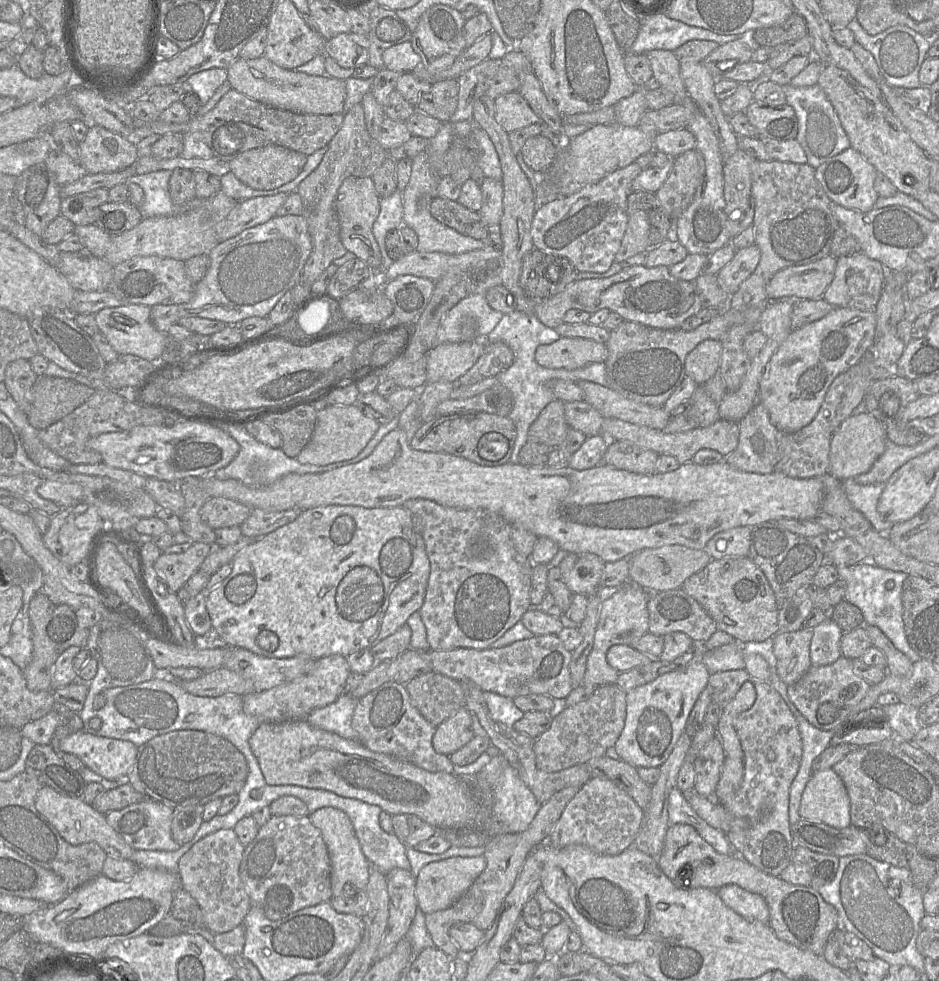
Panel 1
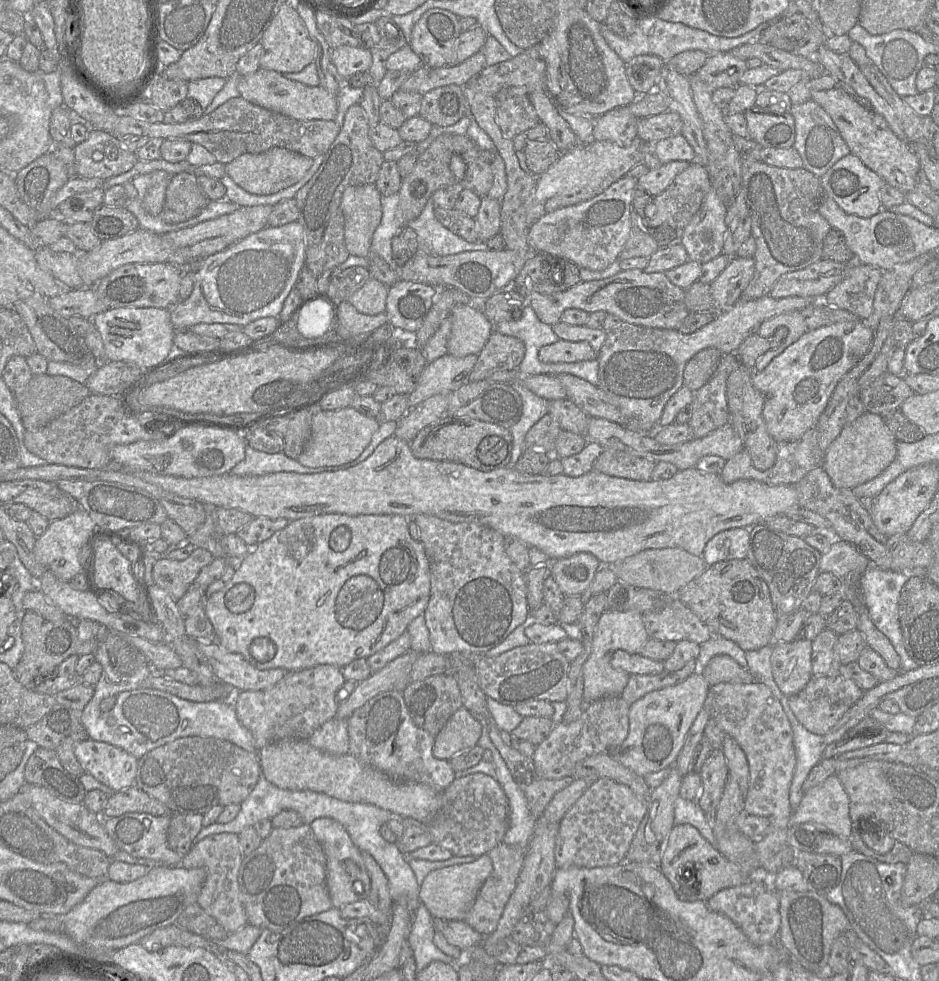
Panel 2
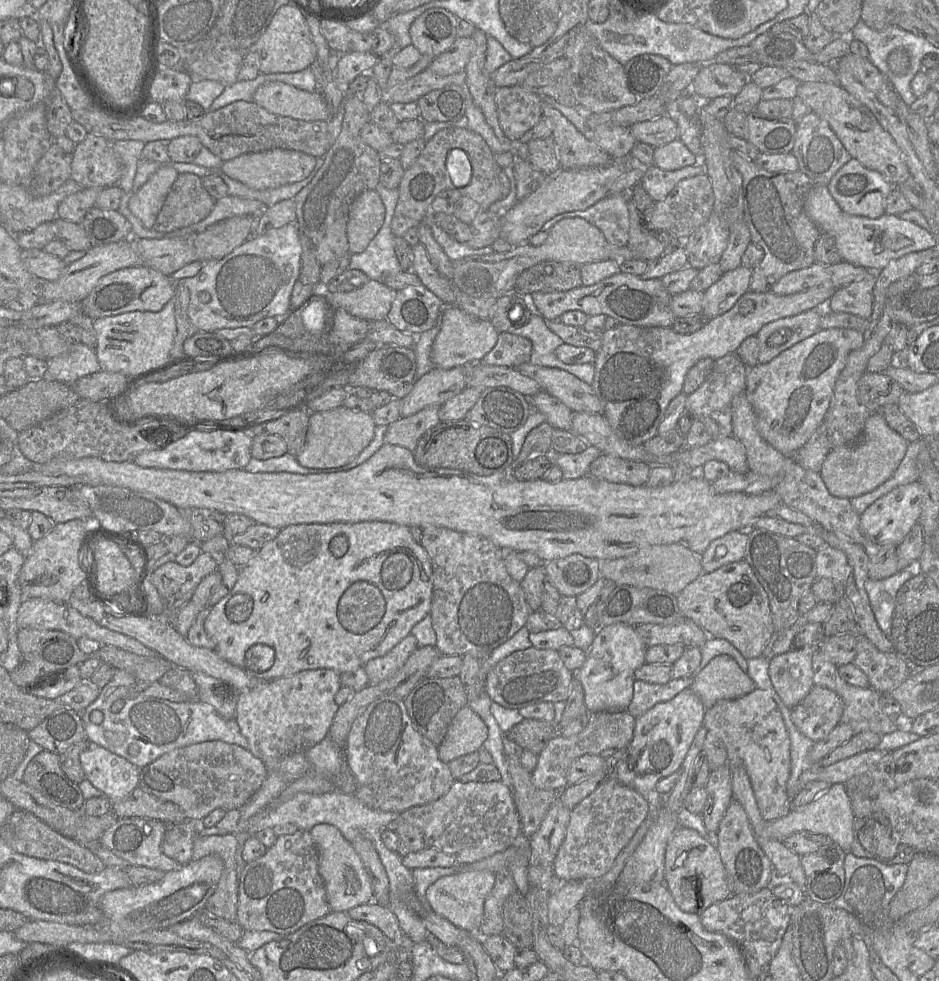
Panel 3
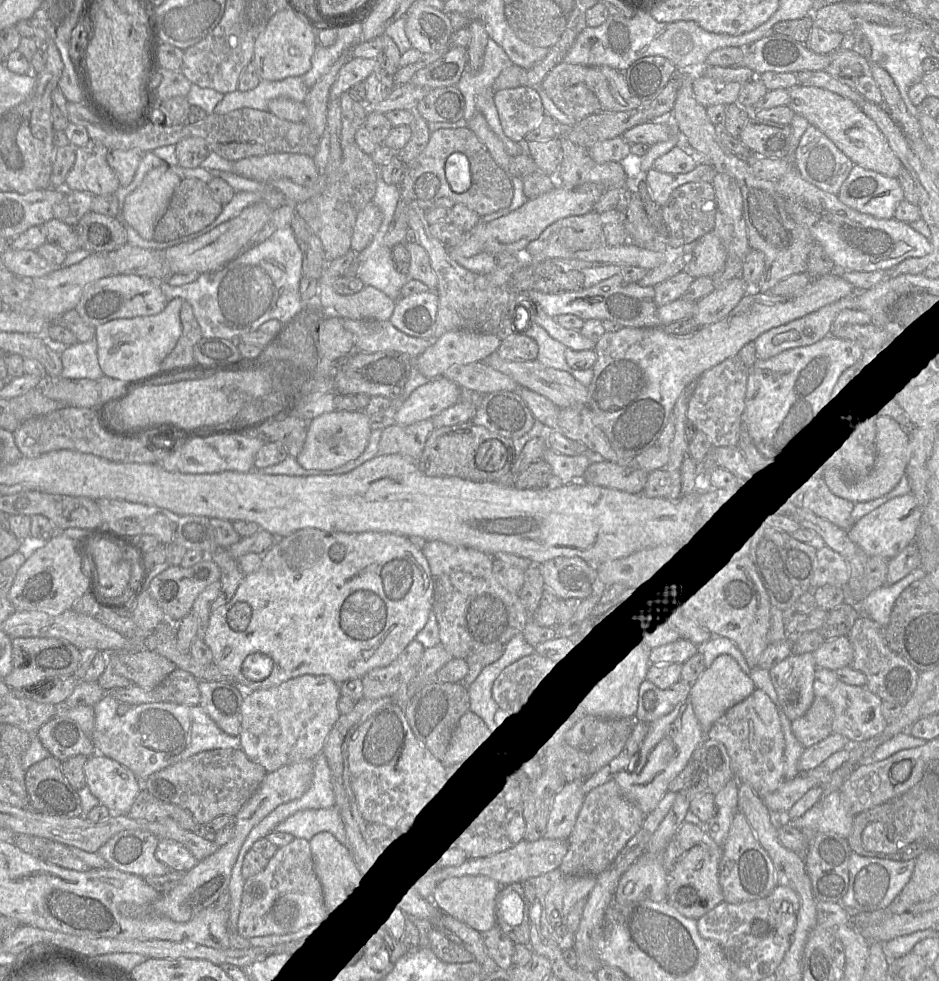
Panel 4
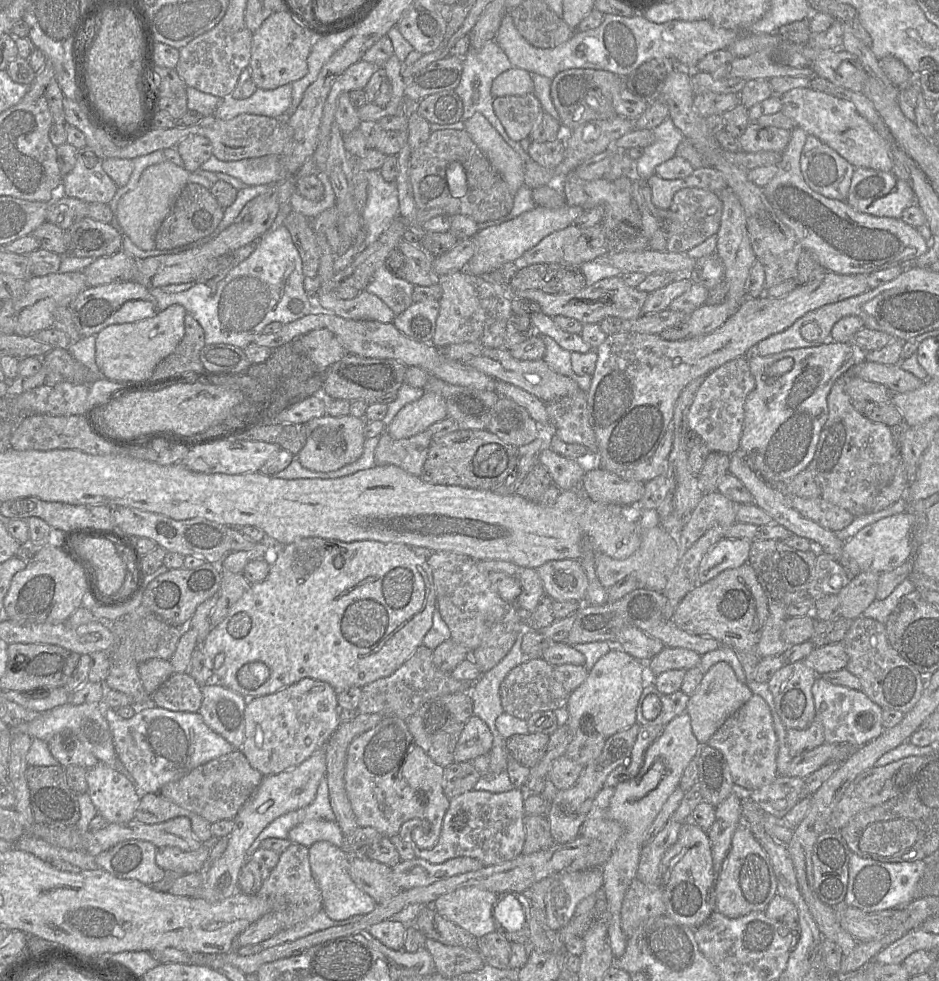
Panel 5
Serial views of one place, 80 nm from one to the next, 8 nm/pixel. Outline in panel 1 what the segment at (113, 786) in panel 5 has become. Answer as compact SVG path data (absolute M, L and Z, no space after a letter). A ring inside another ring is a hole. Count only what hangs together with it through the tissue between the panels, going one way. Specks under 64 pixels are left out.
M85 730L63 738L60 748L77 756L96 774L112 781L125 780L137 753L137 747L130 741L102 737Z

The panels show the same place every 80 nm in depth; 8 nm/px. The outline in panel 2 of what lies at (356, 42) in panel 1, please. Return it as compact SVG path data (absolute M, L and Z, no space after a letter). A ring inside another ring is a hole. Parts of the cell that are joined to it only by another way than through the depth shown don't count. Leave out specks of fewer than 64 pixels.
M342 45L331 49L330 57L343 78L349 78L359 71L368 71L372 63L371 51L365 46Z

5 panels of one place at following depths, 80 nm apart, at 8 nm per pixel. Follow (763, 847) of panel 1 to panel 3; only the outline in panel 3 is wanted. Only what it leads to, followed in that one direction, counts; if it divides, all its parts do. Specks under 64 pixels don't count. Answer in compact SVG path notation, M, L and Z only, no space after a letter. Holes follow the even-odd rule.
M755 688L738 699L718 701L705 710L703 725L722 740L730 758L743 760L762 818L770 821L785 816L791 810L787 795L790 738L773 698L766 691Z

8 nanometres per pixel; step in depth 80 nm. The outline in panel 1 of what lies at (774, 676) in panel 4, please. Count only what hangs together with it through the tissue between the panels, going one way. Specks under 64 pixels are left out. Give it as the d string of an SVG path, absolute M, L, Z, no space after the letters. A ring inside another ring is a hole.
M802 627L794 632L778 632L773 637L773 652L780 679L792 685L811 668L810 644L812 630Z

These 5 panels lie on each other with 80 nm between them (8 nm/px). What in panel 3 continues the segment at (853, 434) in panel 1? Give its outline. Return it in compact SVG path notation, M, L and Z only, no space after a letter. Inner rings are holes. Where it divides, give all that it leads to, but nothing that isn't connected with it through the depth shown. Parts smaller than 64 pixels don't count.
M871 413L856 444L832 448L826 455L820 475L828 492L835 497L852 499L873 491L894 474L906 454L908 443L883 417Z

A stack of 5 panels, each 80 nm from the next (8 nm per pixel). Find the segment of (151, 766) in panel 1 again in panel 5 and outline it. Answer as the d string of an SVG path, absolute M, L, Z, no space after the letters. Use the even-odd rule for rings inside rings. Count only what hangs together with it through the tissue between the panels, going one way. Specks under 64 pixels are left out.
M240 750L212 759L178 780L163 785L158 794L192 811L210 823L233 819L263 780L263 774L254 769Z

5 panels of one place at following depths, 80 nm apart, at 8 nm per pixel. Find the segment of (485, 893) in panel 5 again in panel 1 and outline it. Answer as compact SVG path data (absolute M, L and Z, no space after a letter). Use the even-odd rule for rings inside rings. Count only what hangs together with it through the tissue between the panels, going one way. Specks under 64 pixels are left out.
M484 855L450 857L425 865L416 877L417 906L424 914L445 910L452 906L470 888L486 868Z

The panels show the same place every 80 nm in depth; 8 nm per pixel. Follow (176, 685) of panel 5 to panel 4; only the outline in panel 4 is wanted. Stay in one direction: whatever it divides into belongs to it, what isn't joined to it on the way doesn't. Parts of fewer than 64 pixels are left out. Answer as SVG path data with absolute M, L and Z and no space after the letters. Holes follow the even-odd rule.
M177 668L156 687L160 702L195 706L200 703L198 679L191 673Z

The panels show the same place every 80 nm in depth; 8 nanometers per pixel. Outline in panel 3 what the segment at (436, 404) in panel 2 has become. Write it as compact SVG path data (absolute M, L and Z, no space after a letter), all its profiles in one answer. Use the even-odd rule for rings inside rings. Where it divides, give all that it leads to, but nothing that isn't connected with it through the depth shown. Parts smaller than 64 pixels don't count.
M429 406L411 416L400 417L387 426L384 443L402 446L414 452L419 438L440 421L439 409L440 406Z

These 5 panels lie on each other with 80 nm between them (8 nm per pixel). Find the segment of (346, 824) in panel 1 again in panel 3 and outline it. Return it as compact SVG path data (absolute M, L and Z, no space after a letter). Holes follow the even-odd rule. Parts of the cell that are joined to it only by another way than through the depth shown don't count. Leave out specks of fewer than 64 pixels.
M317 824L310 833L318 851L318 871L325 884L330 910L347 913L354 907L372 902L374 896L371 878L352 843L331 824Z

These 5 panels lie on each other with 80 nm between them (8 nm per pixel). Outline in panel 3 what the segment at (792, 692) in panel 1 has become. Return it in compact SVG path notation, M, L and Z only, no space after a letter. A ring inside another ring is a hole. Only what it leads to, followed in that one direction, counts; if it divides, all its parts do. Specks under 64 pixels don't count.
M814 685L791 711L791 720L814 743L825 738L840 723L844 705L832 690Z

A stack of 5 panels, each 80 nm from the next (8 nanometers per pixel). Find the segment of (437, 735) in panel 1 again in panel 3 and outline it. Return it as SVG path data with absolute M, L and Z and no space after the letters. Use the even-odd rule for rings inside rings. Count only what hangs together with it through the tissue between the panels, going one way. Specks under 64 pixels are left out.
M466 705L455 715L445 738L437 747L439 758L448 764L458 757L479 751L487 737L487 725Z

